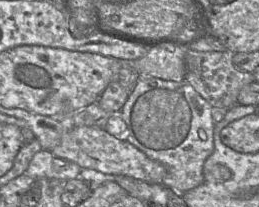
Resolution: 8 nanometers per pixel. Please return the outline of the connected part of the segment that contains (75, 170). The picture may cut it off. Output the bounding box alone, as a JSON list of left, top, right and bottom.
[25,149,93,182]

